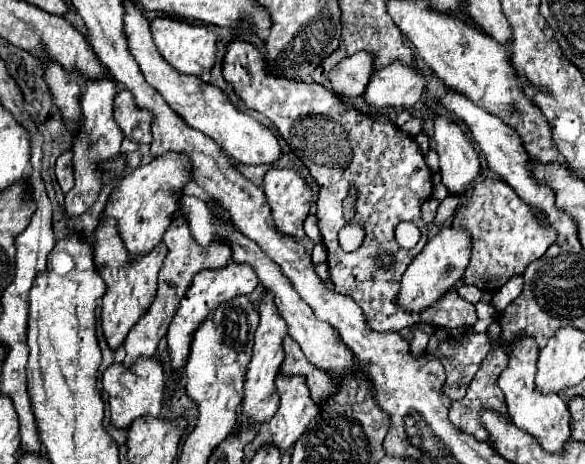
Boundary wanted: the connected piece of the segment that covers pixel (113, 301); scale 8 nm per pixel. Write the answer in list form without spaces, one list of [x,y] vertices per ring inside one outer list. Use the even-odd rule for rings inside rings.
[[[115,220],[101,222],[95,230],[95,236],[97,236],[95,266],[107,286],[107,292],[101,300],[101,328],[109,348],[115,352],[117,348],[123,346],[125,336],[137,324],[137,320],[145,314],[145,310],[149,310],[149,304],[153,302],[155,288],[157,288],[157,272],[165,260],[167,248],[159,244],[159,248],[154,248],[151,254],[133,260],[133,264],[127,264],[127,252],[123,252],[125,246],[119,240],[119,234],[115,230]]]

